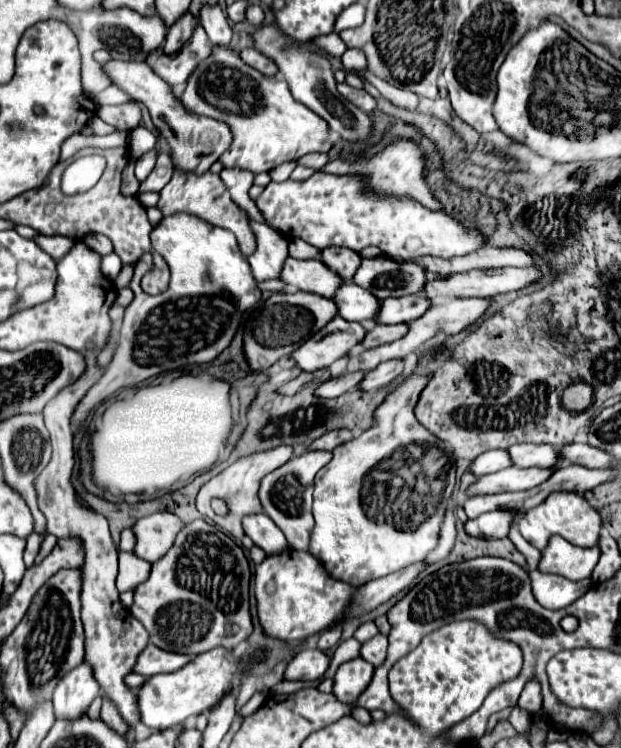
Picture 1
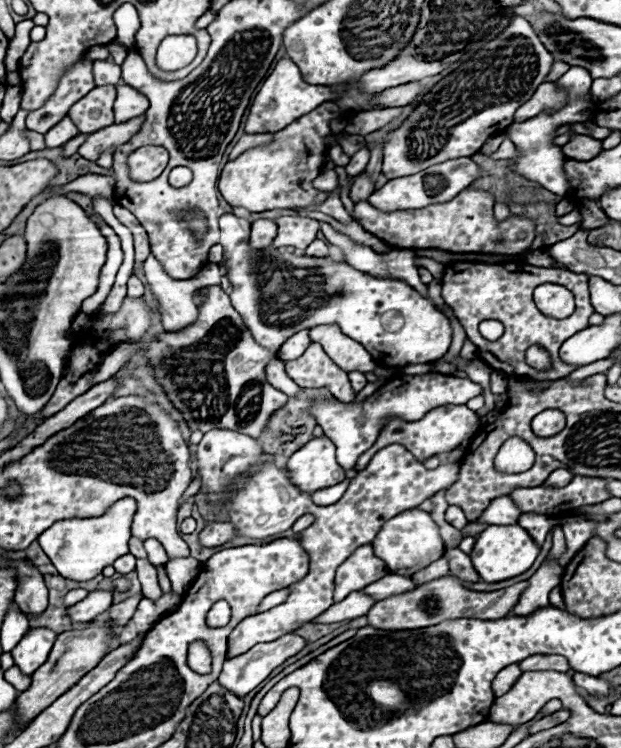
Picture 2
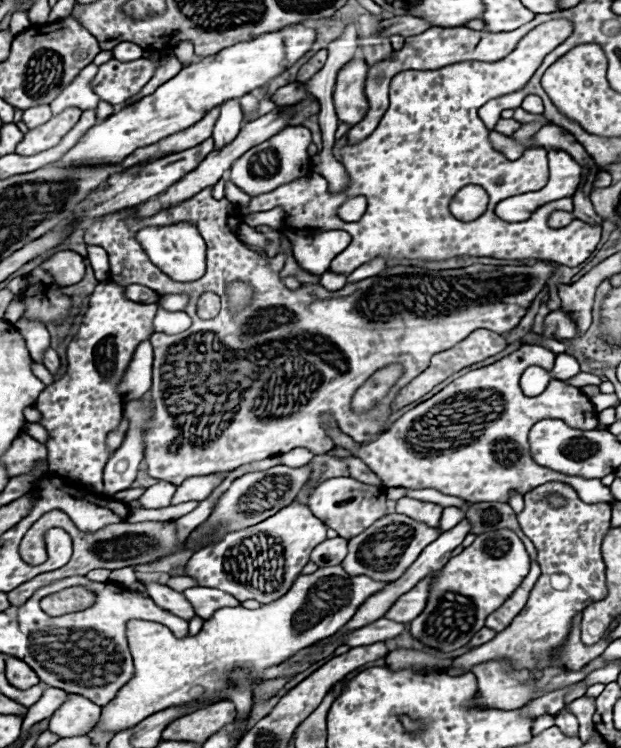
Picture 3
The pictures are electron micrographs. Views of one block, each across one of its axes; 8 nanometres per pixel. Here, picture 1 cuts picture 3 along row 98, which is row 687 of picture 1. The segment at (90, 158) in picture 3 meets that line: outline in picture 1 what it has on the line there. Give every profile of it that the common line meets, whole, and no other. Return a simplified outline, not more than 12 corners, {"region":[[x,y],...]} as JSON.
{"region":[[228,650],[150,676],[140,722],[166,730],[208,712],[246,664]]}

